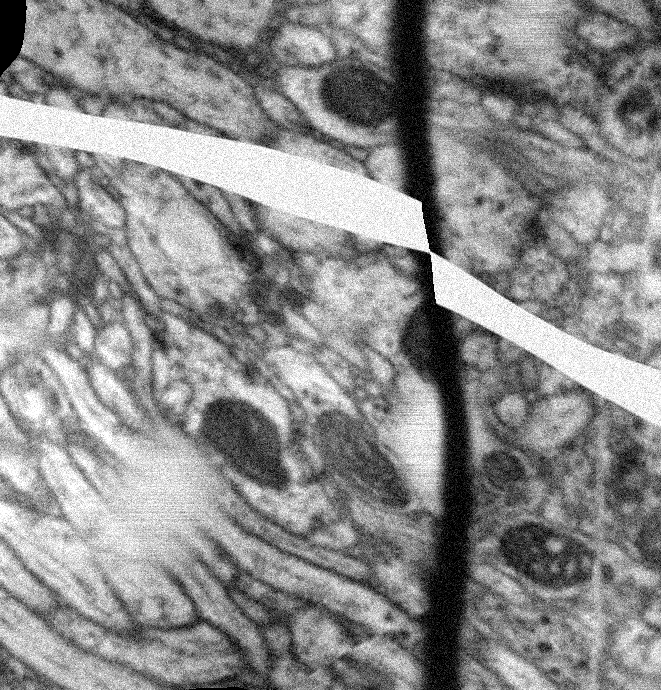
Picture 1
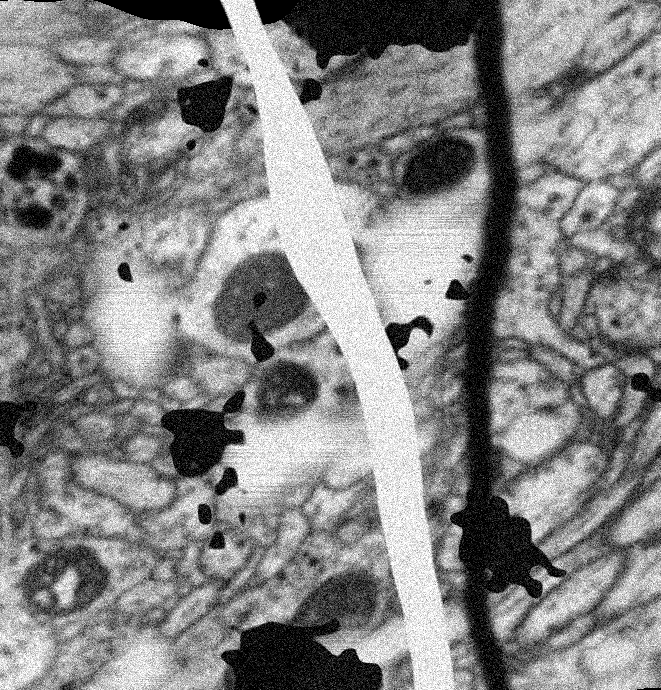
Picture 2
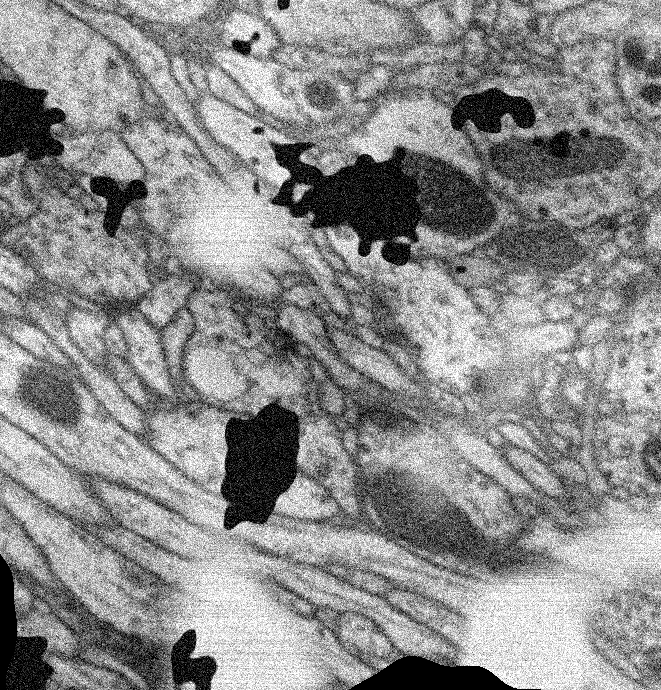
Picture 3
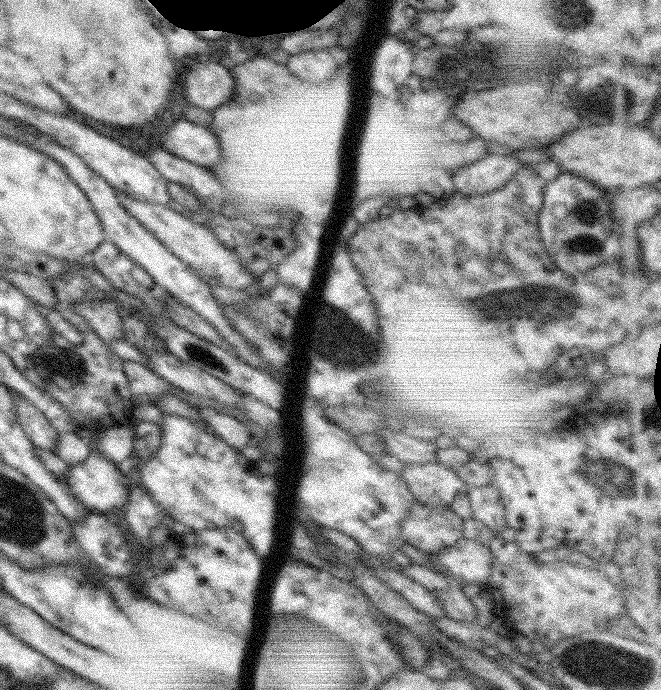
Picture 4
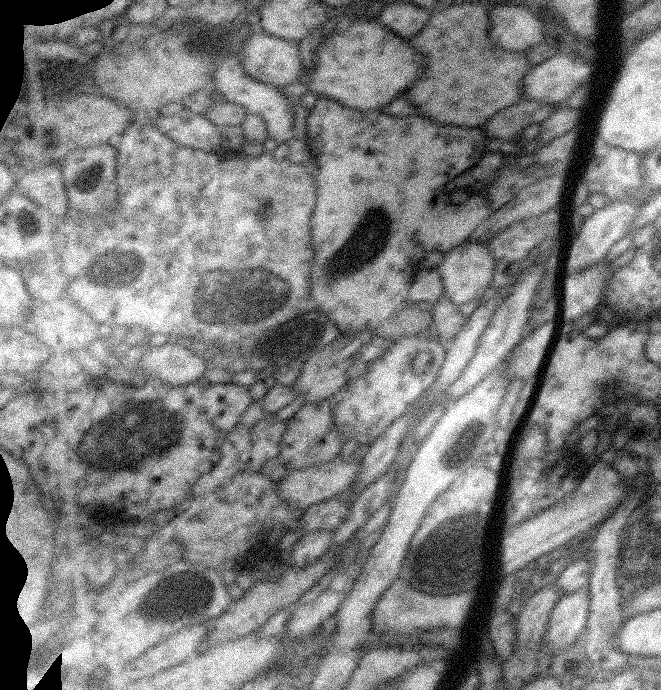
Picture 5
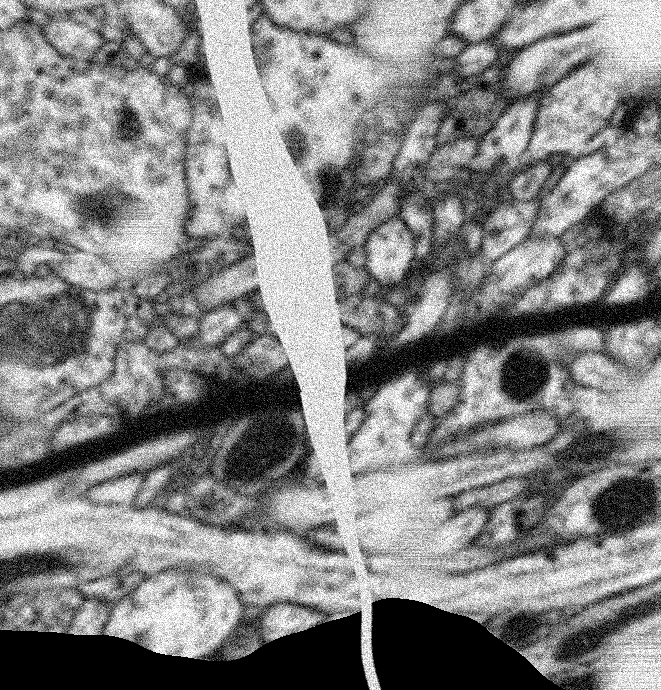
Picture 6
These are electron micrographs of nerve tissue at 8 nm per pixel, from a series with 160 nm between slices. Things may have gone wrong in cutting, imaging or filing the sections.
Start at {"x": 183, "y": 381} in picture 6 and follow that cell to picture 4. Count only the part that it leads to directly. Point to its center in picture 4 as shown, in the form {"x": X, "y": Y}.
{"x": 428, "y": 529}

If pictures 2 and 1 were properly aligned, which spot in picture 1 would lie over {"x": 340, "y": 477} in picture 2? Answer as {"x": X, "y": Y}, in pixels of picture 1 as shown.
{"x": 381, "y": 430}

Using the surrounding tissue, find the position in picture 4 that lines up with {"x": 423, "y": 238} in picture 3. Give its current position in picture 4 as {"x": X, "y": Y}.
{"x": 331, "y": 388}

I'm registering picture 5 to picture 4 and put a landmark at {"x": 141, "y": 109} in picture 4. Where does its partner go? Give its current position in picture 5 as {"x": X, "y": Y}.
{"x": 583, "y": 52}

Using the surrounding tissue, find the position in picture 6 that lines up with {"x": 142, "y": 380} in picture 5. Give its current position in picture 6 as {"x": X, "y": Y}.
{"x": 40, "y": 276}

